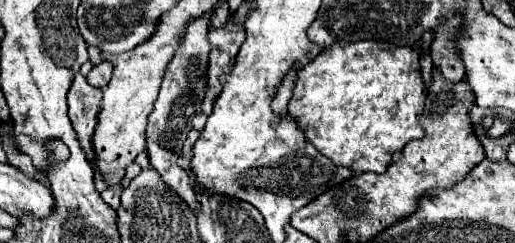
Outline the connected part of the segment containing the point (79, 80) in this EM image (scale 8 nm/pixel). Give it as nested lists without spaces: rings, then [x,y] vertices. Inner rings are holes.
[[[77,74],[71,82],[67,98],[69,98],[69,118],[79,136],[81,148],[85,150],[91,166],[95,166],[95,150],[91,146],[91,138],[93,138],[93,132],[97,126],[101,90],[89,86],[87,78],[83,74]]]

